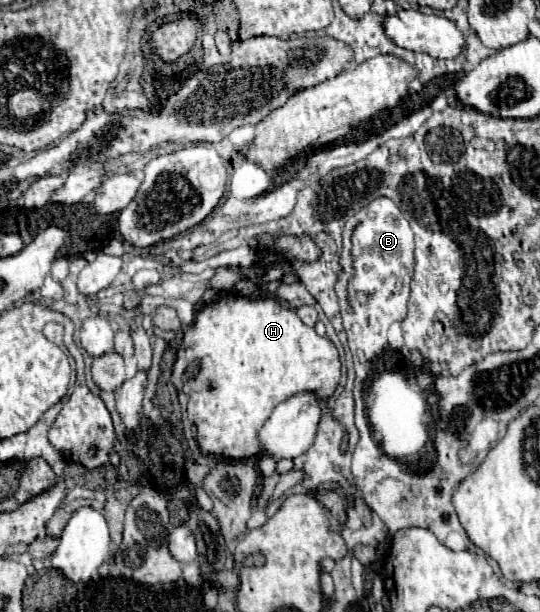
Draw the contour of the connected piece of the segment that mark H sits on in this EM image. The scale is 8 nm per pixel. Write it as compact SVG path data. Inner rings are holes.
M225 292L219 300L197 310L193 322L185 330L181 348L193 348L195 358L201 362L199 374L181 386L181 390L189 396L187 418L197 428L195 440L203 454L229 460L247 460L259 454L261 446L257 440L257 430L265 424L279 402L301 392L315 392L323 402L333 394L341 378L339 354L333 342L319 336L315 330L309 330L297 314L285 304L279 304L277 298L249 300L245 296Z

